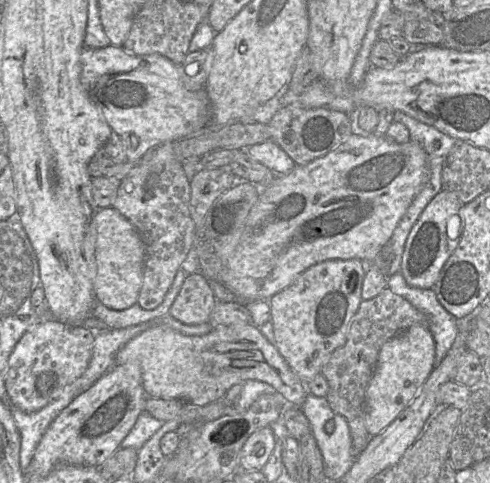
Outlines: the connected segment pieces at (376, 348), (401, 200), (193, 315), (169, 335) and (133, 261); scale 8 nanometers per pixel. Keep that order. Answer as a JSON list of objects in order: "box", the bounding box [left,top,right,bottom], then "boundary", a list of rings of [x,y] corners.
[{"box":[321,287,429,458],"boundary":[[[385,287],[376,297],[362,300],[351,320],[344,344],[336,349],[321,370],[328,384],[326,399],[334,413],[343,416],[349,425],[351,454],[357,458],[372,437],[365,425],[365,394],[375,372],[381,347],[388,340],[412,325],[429,328],[428,317],[403,297]]]},{"box":[220,133,428,301],"boundary":[[[374,133],[366,135],[352,134],[345,142],[316,158],[304,166],[295,166],[294,170],[285,175],[279,175],[272,182],[260,187],[257,202],[251,208],[245,225],[240,231],[230,231],[224,238],[220,249],[221,283],[243,301],[269,301],[278,292],[287,288],[293,281],[309,267],[333,259],[358,259],[362,262],[372,262],[384,248],[393,235],[393,231],[405,214],[415,195],[421,190],[428,179],[428,157],[424,149],[410,140],[406,143],[396,143],[386,135],[377,136]]]},{"box":[168,271,216,325],"boundary":[[[198,271],[186,276],[168,314],[187,325],[202,324],[208,322],[216,302],[208,279]]]},{"box":[115,324,309,407],"boundary":[[[251,324],[214,327],[201,336],[189,336],[164,325],[154,325],[128,341],[115,355],[115,365],[138,361],[142,386],[150,398],[175,399],[195,406],[221,401],[236,384],[256,380],[269,384],[289,405],[301,407],[309,393],[306,384]]]},{"box":[93,206,145,310],"boundary":[[[113,206],[95,215],[95,260],[97,273],[93,282],[97,302],[113,310],[125,310],[137,303],[143,281],[145,248],[141,235],[131,222]]]}]

